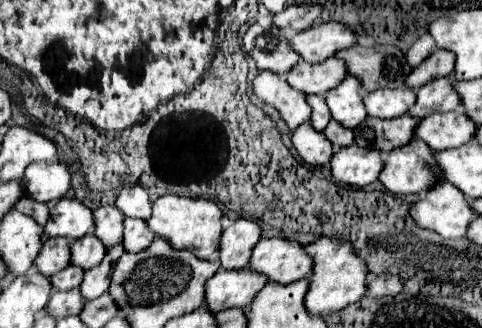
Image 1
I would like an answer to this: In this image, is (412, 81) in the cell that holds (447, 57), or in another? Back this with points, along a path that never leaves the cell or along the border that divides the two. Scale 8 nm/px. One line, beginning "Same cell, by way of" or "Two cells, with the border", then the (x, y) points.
Same cell, by way of (434, 57)

